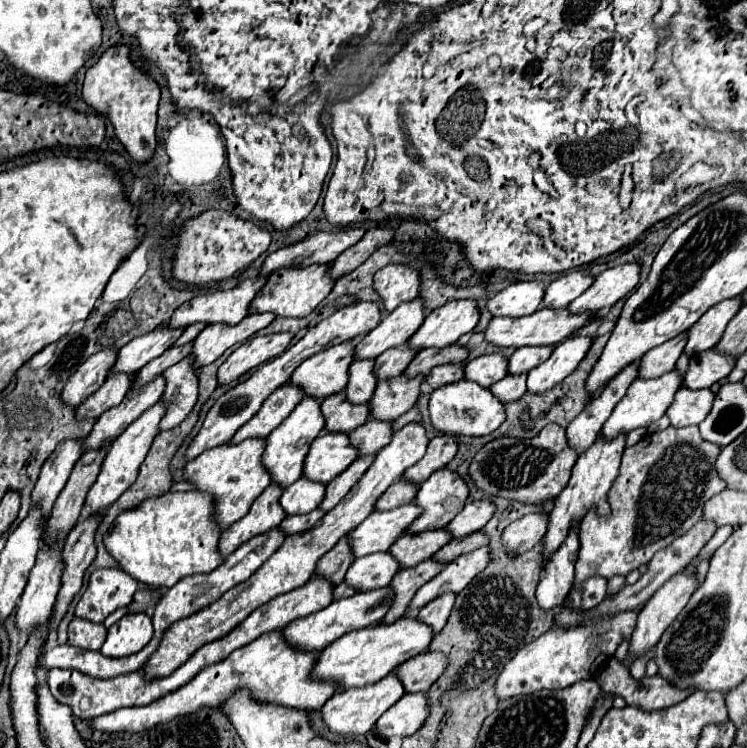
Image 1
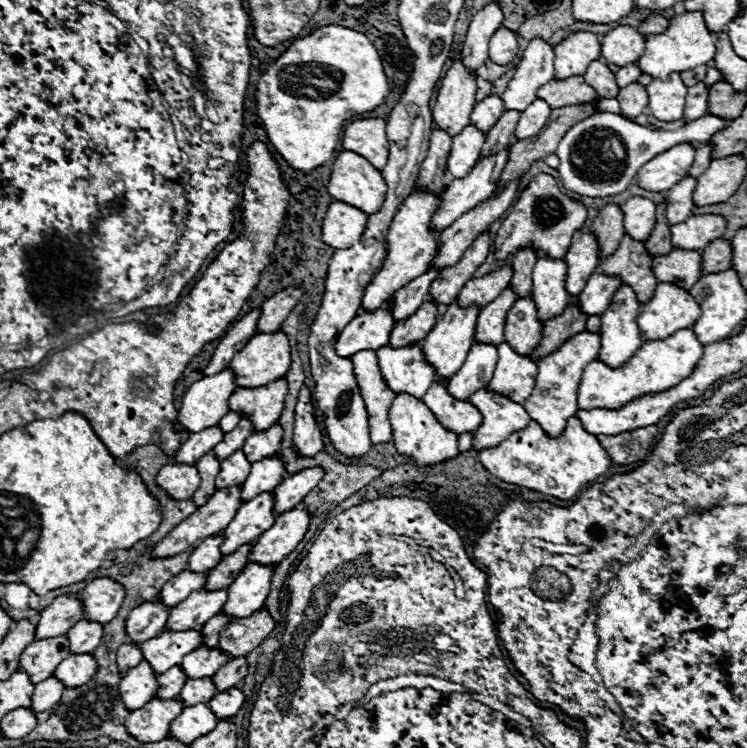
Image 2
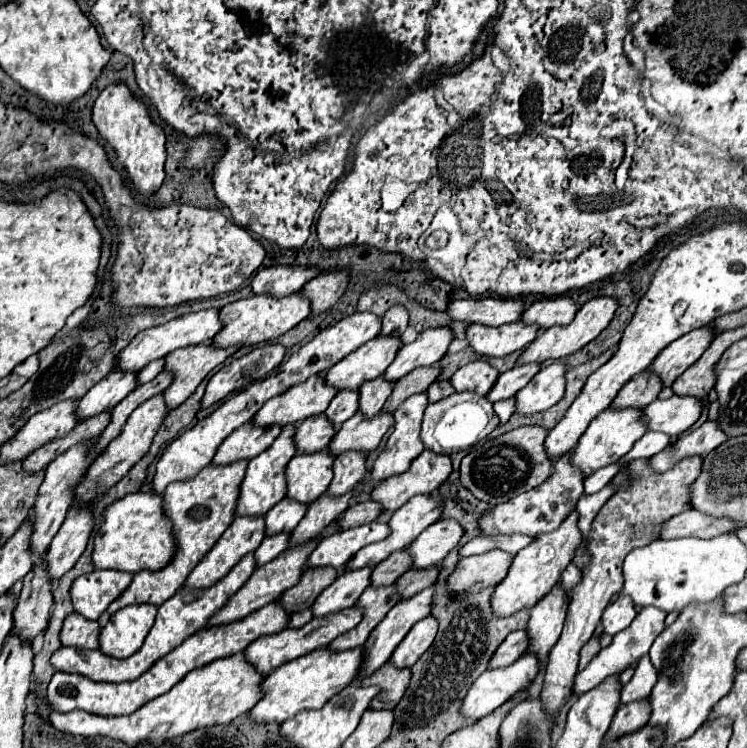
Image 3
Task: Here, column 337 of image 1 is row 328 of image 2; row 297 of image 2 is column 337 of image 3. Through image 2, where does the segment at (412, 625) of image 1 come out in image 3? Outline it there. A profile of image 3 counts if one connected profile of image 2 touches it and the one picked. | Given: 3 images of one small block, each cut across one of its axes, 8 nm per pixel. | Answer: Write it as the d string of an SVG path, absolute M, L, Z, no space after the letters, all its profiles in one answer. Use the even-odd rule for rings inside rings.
M362 648L346 650L346 652L328 652L314 650L306 656L300 656L288 664L282 664L272 674L262 680L262 698L248 712L252 724L270 724L270 722L286 722L294 718L294 714L302 710L322 708L334 694L338 694L344 686L348 686L362 664Z

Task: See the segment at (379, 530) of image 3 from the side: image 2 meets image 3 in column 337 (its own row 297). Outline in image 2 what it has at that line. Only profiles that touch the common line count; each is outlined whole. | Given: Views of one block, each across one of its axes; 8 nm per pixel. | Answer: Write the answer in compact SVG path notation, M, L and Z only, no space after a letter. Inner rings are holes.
M540 256L532 272L532 300L538 308L538 318L548 320L564 312L568 304L566 292L566 262Z

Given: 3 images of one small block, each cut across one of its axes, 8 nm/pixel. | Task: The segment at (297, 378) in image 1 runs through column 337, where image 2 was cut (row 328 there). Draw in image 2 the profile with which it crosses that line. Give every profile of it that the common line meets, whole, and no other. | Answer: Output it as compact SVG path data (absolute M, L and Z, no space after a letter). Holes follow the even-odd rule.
M388 298L378 310L362 310L338 336L336 352L338 356L352 356L360 350L378 350L388 344L390 332L394 328L392 308L394 298Z

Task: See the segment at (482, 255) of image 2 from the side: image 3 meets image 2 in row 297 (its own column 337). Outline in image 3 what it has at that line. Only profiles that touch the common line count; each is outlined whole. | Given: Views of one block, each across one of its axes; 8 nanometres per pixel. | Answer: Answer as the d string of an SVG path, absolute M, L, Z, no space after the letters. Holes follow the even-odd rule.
M356 412L350 420L346 420L340 430L334 434L328 450L332 456L340 456L342 452L372 452L378 448L382 436L392 424L392 414L376 414L374 418L364 418Z

